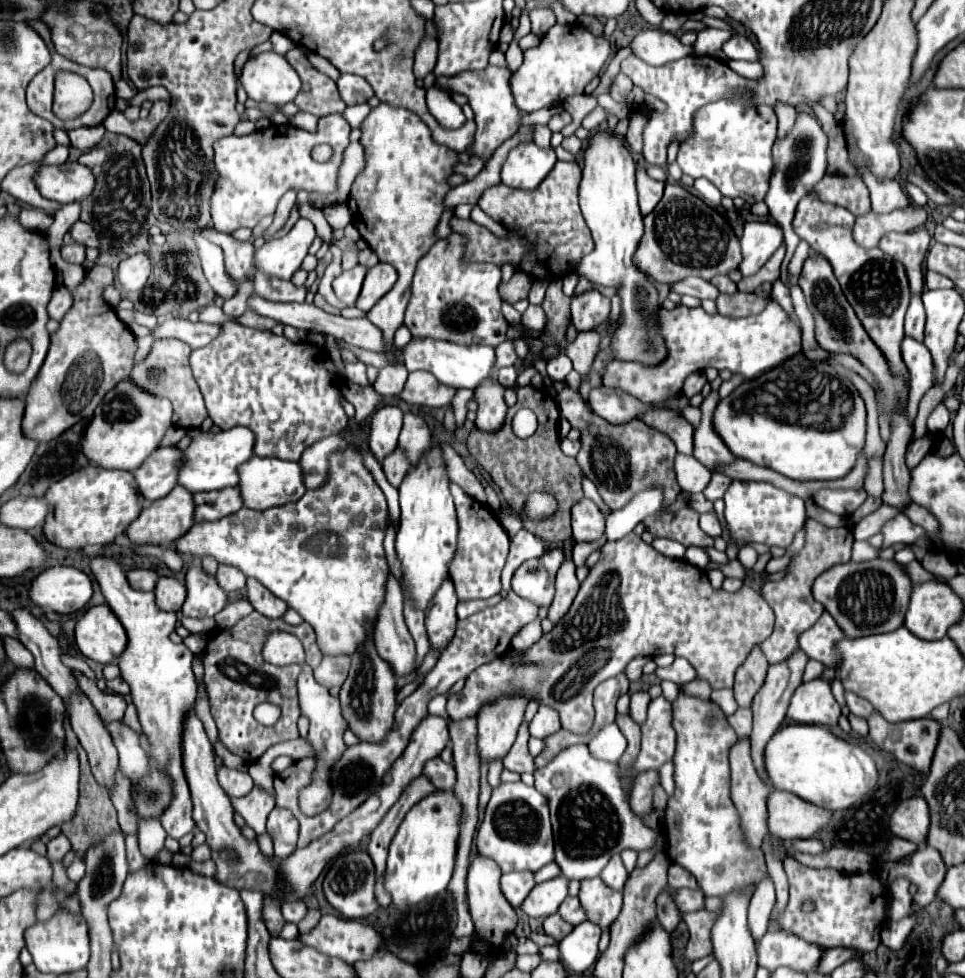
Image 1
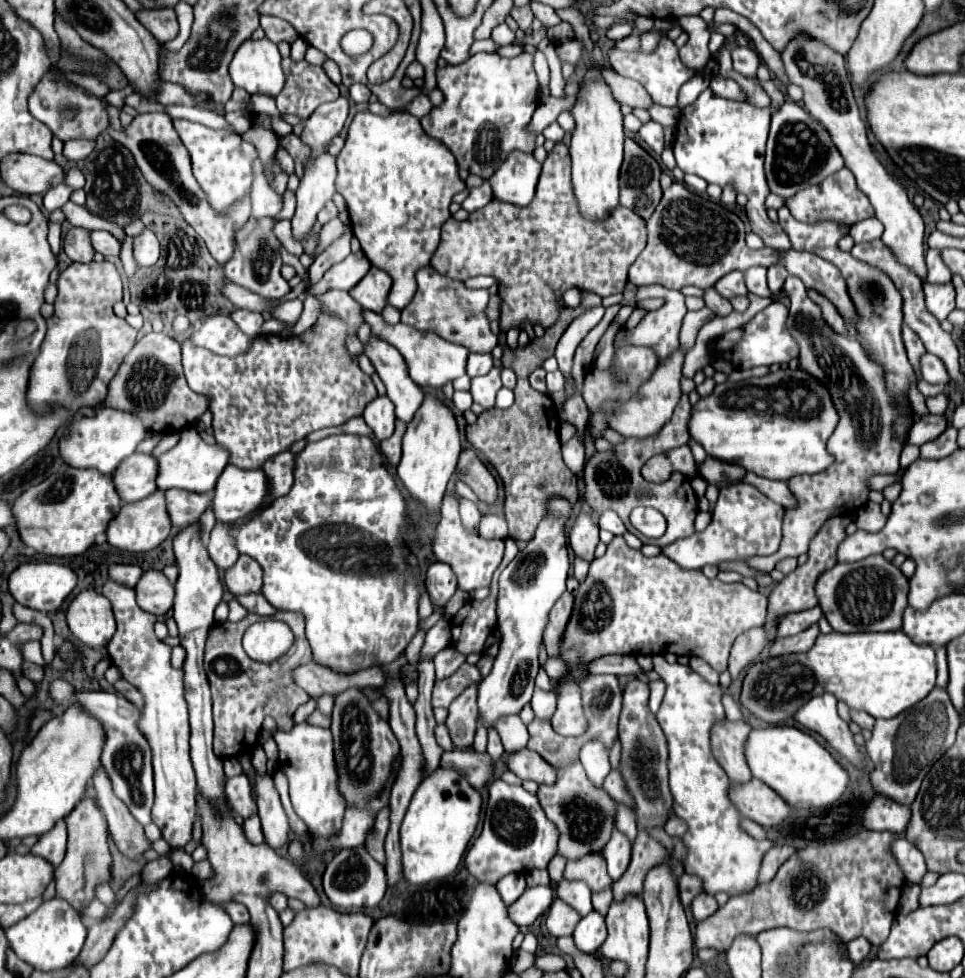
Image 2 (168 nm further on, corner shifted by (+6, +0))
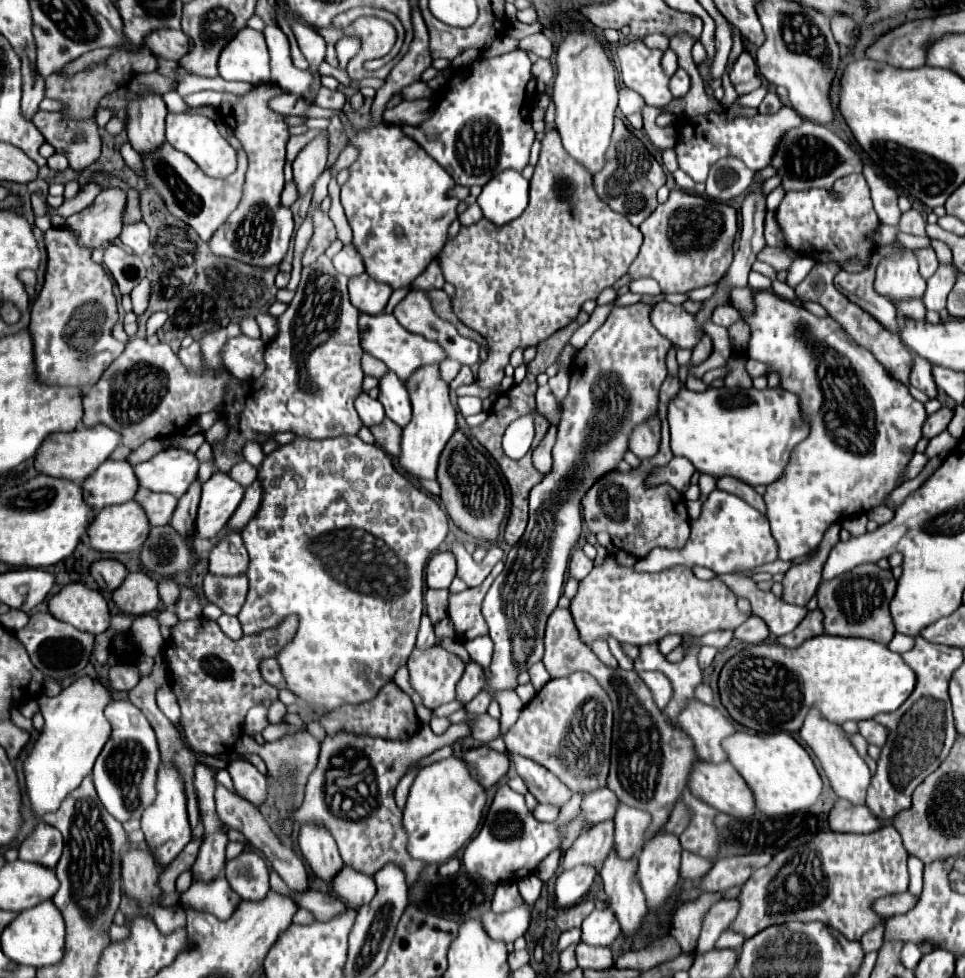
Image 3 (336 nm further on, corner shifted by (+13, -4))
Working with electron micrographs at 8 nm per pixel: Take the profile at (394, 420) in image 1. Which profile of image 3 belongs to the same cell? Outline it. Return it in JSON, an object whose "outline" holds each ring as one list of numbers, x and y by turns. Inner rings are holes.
{"outline":[[366,391,360,395,360,399,356,399,354,405,356,405,356,411,358,411,358,415,360,415,360,419,364,421,366,427,376,425,386,417,382,403,378,399,372,399]]}

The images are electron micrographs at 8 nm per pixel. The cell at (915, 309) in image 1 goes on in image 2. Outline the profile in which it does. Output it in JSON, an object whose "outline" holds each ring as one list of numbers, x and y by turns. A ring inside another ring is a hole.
{"outline":[[903,325,903,343,905,343,907,355,909,355,909,361,915,369,915,373,919,373,919,355,925,353,925,347,923,347,921,339,917,337,917,333,905,325]]}

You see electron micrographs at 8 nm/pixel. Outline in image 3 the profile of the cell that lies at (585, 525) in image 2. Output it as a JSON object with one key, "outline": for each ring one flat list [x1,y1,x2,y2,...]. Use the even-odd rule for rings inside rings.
{"outline":[[576,547,576,549,572,551,570,565,568,565,568,573,570,573,570,577,574,577,576,581,582,581,592,569,594,569,594,565,592,565,592,561,584,555,582,547]]}

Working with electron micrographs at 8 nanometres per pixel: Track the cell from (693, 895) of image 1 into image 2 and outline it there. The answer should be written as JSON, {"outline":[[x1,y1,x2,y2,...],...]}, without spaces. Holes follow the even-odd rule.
{"outline":[[699,893,693,903,691,903,691,913,695,917,695,921,701,921,701,919,707,919,709,915,713,915,717,911,717,901,715,897,707,895,707,893]]}

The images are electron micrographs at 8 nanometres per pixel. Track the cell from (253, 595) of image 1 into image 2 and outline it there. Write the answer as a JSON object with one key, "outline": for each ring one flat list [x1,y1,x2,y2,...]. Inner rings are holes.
{"outline":[[241,555,239,561,225,573,225,585,235,597,245,595,245,593,261,595,263,581,261,581,259,563,255,563,255,559,247,555]]}

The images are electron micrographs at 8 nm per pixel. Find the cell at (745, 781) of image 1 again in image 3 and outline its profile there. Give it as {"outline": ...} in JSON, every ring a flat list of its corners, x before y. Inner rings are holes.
{"outline":[[694,699,694,703,690,703,682,715,678,715,678,723,694,739,700,759,710,763,726,761,722,739,732,735,736,729,716,707]]}

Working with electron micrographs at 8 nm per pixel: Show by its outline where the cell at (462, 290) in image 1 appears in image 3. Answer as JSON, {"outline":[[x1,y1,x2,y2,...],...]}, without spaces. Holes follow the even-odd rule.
{"outline":[[410,291,410,293,394,307,394,317,396,317,396,319,400,321,400,325,406,327,408,331,414,331,414,333,424,335,426,339,438,343,438,345,446,351,446,357,448,357,448,359,460,361,462,365,468,365,468,367,480,361,480,357,478,357,478,343,476,343,476,341,470,341,470,339,466,339,466,337,462,337,452,323,442,321,442,319,432,311,432,305,430,305,430,301,428,301,428,297,426,297,424,291]]}

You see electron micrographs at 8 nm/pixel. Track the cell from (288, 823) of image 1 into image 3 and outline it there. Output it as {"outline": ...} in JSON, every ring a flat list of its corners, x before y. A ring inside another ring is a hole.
{"outline":[[236,759,228,763,228,773,234,781,238,795,248,799,254,805,264,803,266,799,266,777,246,759]]}

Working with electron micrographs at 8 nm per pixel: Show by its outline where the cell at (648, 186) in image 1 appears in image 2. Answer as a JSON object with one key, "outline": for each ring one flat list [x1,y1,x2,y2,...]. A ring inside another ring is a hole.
{"outline":[[625,139,619,203,635,211,639,217,649,219,661,199,659,175,659,163,633,139]]}

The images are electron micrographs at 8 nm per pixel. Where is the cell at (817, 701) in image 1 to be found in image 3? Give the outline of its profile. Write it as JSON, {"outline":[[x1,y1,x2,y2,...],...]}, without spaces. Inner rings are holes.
{"outline":[[810,711,810,715,804,721,804,727,800,729,800,737,804,739,804,743,814,751,814,755,818,757,824,775,830,781,830,787,834,789,834,793,854,805,864,805,866,801,866,791,870,787,870,769,864,763,864,759,856,753,856,749,852,747,850,739,846,737,846,733,842,731,842,727,824,721,818,711]]}

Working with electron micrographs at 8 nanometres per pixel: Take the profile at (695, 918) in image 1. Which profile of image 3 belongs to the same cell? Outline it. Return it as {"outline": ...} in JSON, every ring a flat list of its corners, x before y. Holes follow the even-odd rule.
{"outline":[[892,825,862,835,822,831,822,835,816,835,810,843,798,849,778,851,766,867,754,871,754,875,744,883,742,893,738,895,740,913,730,929,742,933,744,937,752,937,770,925,780,925,786,921,822,921,840,931,846,939,860,939,866,931,882,921,870,909,872,901,884,895,906,892,908,889,906,861,908,851,904,851,902,839]]}

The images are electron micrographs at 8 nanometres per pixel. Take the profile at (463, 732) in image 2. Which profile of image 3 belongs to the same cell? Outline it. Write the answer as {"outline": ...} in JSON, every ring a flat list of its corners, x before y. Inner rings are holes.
{"outline":[[468,661,466,663,466,671,458,683,458,701,462,703,468,703,470,699,474,699,474,695,484,687,486,683,486,675,484,675,484,669,476,663,476,661]]}

